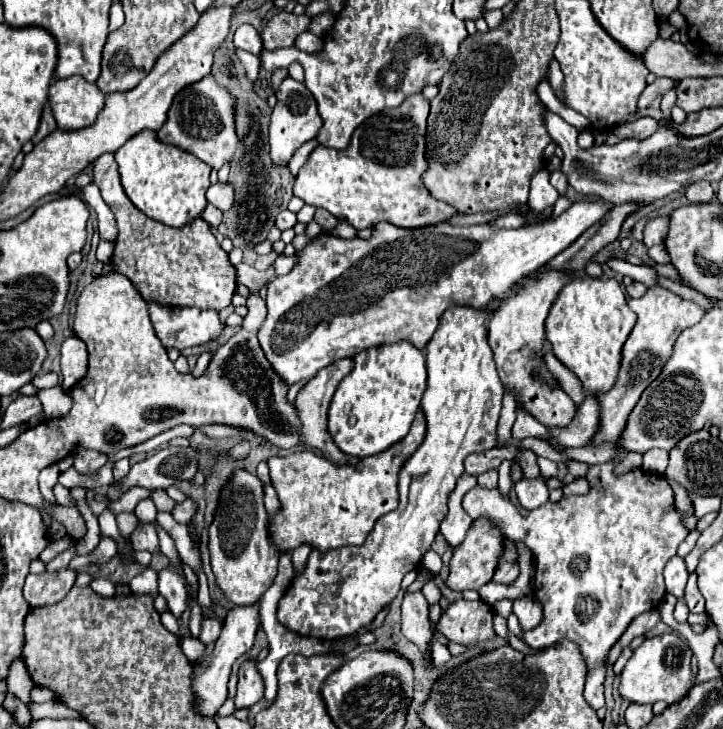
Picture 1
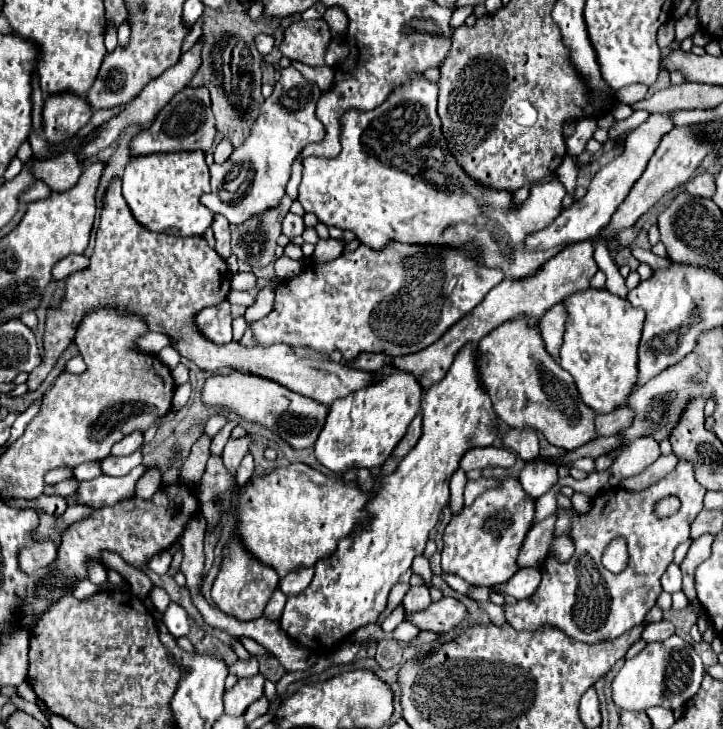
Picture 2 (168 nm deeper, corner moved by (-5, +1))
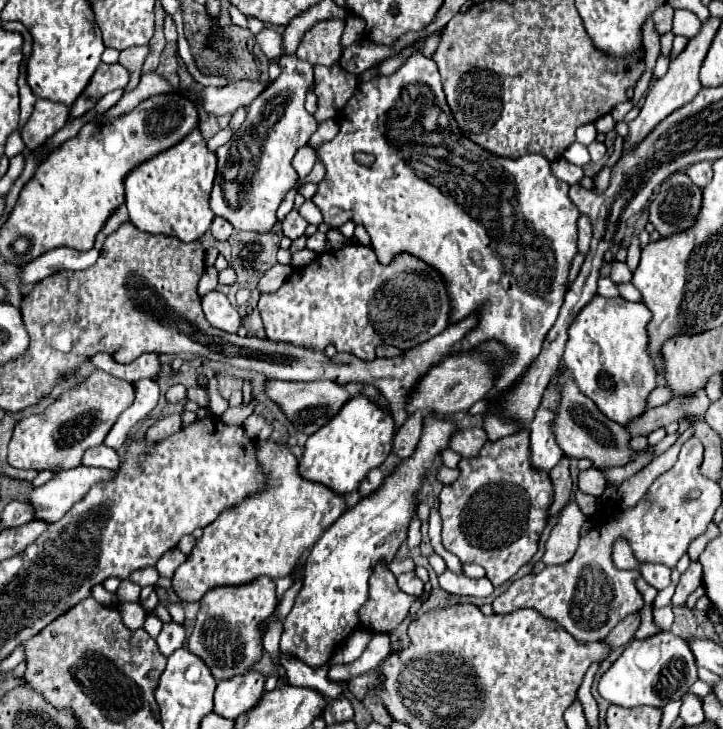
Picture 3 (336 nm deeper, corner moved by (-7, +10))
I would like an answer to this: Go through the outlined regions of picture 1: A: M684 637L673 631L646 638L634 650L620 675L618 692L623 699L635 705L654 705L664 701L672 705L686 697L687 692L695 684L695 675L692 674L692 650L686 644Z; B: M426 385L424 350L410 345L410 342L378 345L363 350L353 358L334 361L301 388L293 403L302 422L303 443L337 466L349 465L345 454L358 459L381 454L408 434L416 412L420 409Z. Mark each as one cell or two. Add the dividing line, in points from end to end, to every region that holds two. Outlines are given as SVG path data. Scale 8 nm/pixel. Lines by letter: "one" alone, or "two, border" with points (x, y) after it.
A: one
B: two, border (353, 358), (351, 369), (337, 384), (326, 411), (326, 432), (344, 455)

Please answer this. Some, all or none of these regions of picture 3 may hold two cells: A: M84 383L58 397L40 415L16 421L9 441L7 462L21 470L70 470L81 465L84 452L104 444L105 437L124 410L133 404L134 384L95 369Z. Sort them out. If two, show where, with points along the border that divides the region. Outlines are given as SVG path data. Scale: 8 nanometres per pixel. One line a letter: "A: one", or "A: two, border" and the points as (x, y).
A: one

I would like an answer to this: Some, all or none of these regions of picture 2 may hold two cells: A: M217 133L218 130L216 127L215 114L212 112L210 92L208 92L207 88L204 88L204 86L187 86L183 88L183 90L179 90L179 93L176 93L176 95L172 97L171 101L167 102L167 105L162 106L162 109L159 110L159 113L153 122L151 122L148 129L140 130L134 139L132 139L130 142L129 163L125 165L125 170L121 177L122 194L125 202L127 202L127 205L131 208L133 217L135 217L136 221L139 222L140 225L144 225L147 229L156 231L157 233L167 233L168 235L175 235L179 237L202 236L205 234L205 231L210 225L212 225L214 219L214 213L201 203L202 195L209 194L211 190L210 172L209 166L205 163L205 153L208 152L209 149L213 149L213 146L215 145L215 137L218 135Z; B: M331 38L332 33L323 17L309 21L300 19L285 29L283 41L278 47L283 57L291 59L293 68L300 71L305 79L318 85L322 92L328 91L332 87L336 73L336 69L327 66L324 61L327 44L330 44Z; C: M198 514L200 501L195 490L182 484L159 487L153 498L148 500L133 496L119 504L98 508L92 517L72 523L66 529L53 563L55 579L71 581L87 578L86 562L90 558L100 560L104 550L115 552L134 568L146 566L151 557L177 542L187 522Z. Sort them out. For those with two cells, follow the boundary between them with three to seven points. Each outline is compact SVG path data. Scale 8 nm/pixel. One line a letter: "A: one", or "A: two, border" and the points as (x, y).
A: two, border (205, 152), (200, 149), (178, 150), (130, 156)
B: two, border (292, 62), (300, 60), (305, 64), (313, 66), (325, 64)
C: one

